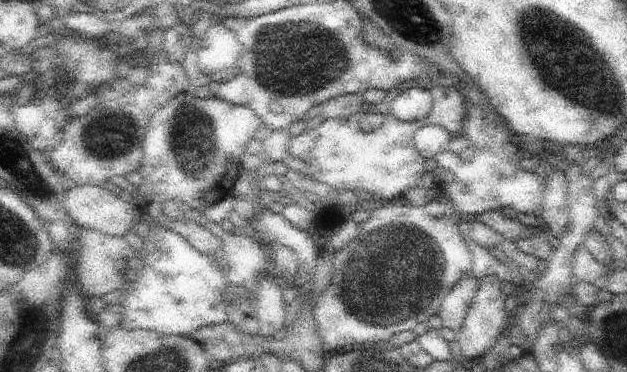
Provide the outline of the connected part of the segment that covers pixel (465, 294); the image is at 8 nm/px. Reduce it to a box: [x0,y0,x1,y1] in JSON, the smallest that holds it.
[437,277,480,337]

